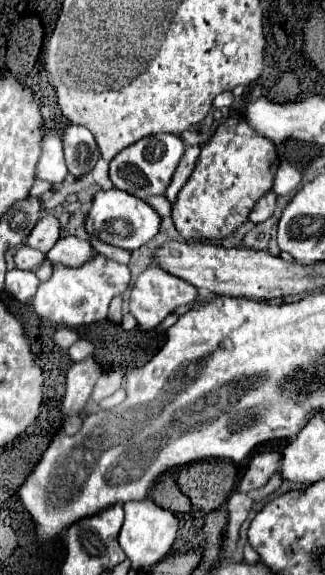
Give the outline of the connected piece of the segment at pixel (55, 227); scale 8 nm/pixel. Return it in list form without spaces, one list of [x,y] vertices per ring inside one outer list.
[[[43,216],[35,224],[31,236],[27,238],[27,244],[31,248],[39,248],[41,252],[49,252],[57,240],[59,240],[59,220],[55,216]]]

